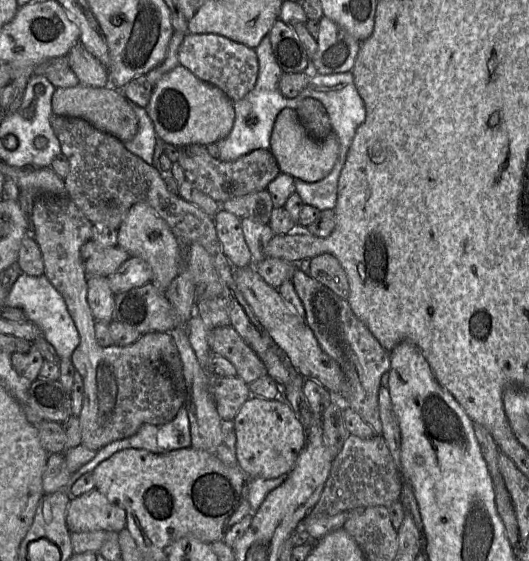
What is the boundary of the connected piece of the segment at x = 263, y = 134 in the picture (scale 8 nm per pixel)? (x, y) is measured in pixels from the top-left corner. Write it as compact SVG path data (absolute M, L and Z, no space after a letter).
M270 32L262 38L255 50L259 64L255 86L244 98L234 103L233 127L226 138L215 142L220 150L218 159L224 162L234 161L256 149L269 149L271 133L279 112L284 108L296 109L301 103L300 94L294 98L287 98L280 91L279 81L283 71L273 54Z

